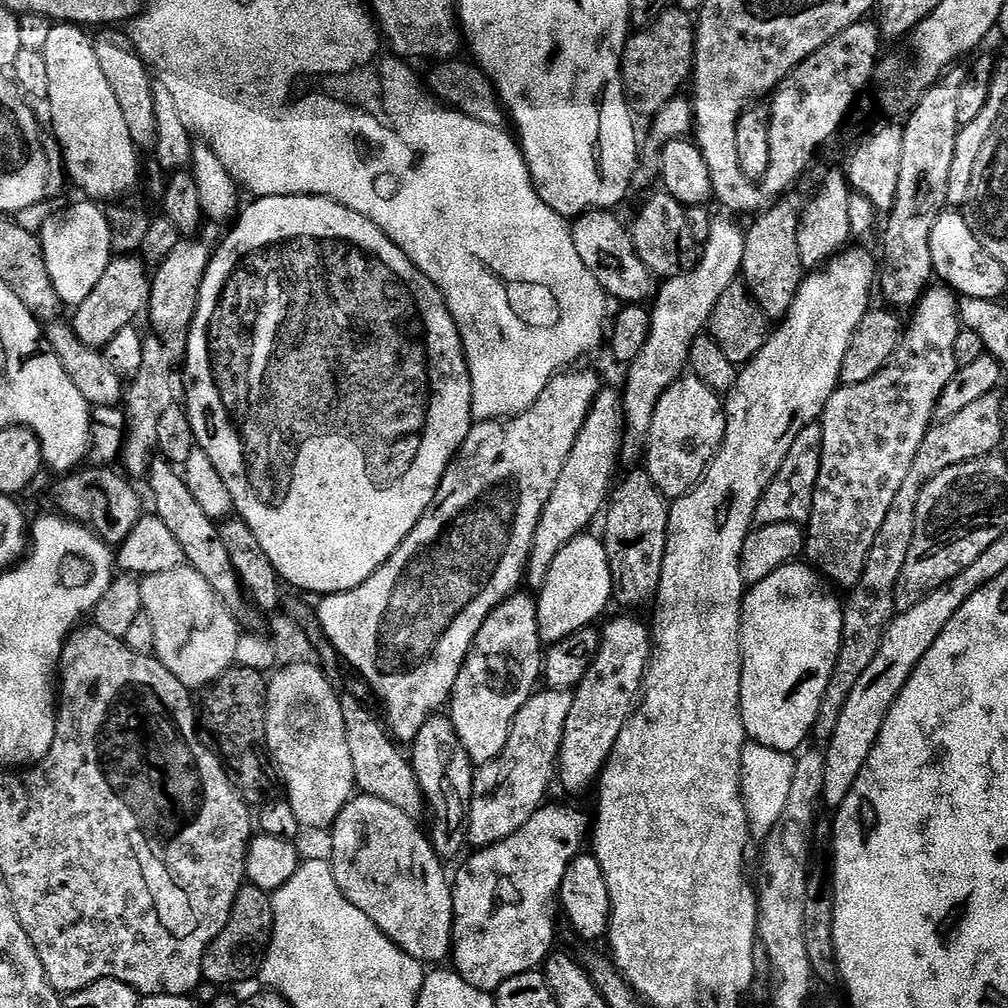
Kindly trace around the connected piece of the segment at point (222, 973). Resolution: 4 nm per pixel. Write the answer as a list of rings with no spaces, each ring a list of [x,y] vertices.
[[[245,883],[241,888],[238,898],[234,898],[226,926],[220,931],[218,938],[210,942],[202,958],[200,974],[207,983],[209,980],[212,984],[244,984],[247,980],[255,981],[259,977],[275,926],[272,899],[269,893],[253,884]]]

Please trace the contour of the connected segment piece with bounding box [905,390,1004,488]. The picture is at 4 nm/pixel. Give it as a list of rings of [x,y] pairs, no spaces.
[[[993,390],[990,394],[980,396],[978,402],[970,402],[970,406],[954,414],[954,418],[933,423],[926,438],[922,438],[922,446],[918,446],[910,474],[906,474],[905,487],[924,487],[938,474],[942,474],[942,470],[993,455],[1004,440],[1004,400],[1000,394]]]

